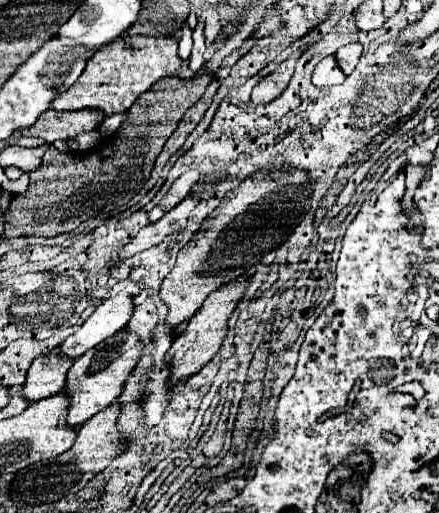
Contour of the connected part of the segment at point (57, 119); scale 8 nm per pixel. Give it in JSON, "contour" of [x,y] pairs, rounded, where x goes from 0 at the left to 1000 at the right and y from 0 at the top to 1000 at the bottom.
{"contour":[[[109,214],[87,242],[50,253],[50,265],[73,265],[73,269],[100,269],[109,281],[128,273],[155,273],[169,269],[187,257],[219,253],[237,238],[241,226],[223,214],[178,214],[178,218],[128,218]]]}

